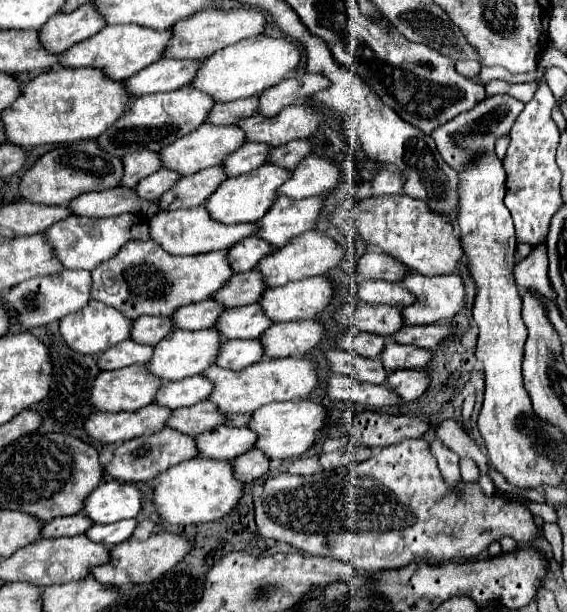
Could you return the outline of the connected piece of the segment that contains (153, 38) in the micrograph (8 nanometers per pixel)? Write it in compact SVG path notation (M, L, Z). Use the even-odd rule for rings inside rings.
M107 25L93 37L73 45L63 55L59 55L59 63L61 67L93 67L103 71L105 77L111 81L123 81L125 77L131 77L139 69L159 61L169 37L171 31L157 33L141 25Z

